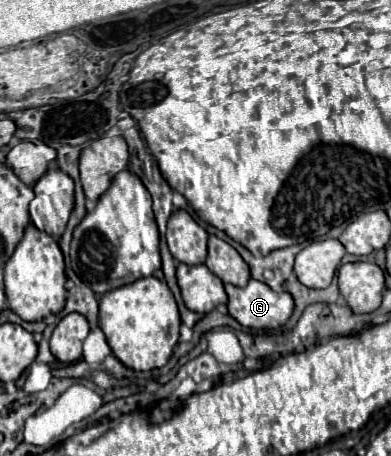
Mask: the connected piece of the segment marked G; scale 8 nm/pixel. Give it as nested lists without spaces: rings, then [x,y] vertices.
[[[254,278],[244,288],[226,284],[226,294],[230,316],[254,330],[274,330],[284,326],[294,308],[294,300],[288,292],[274,292]]]

